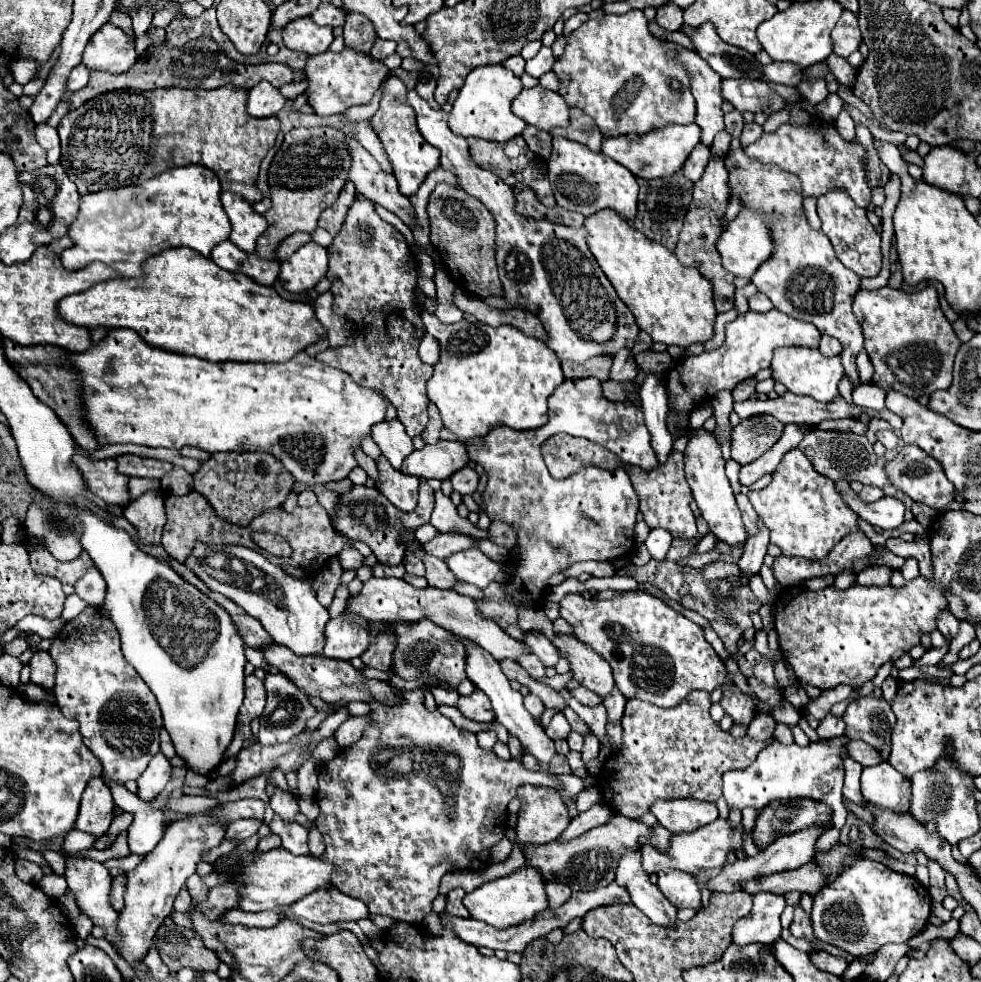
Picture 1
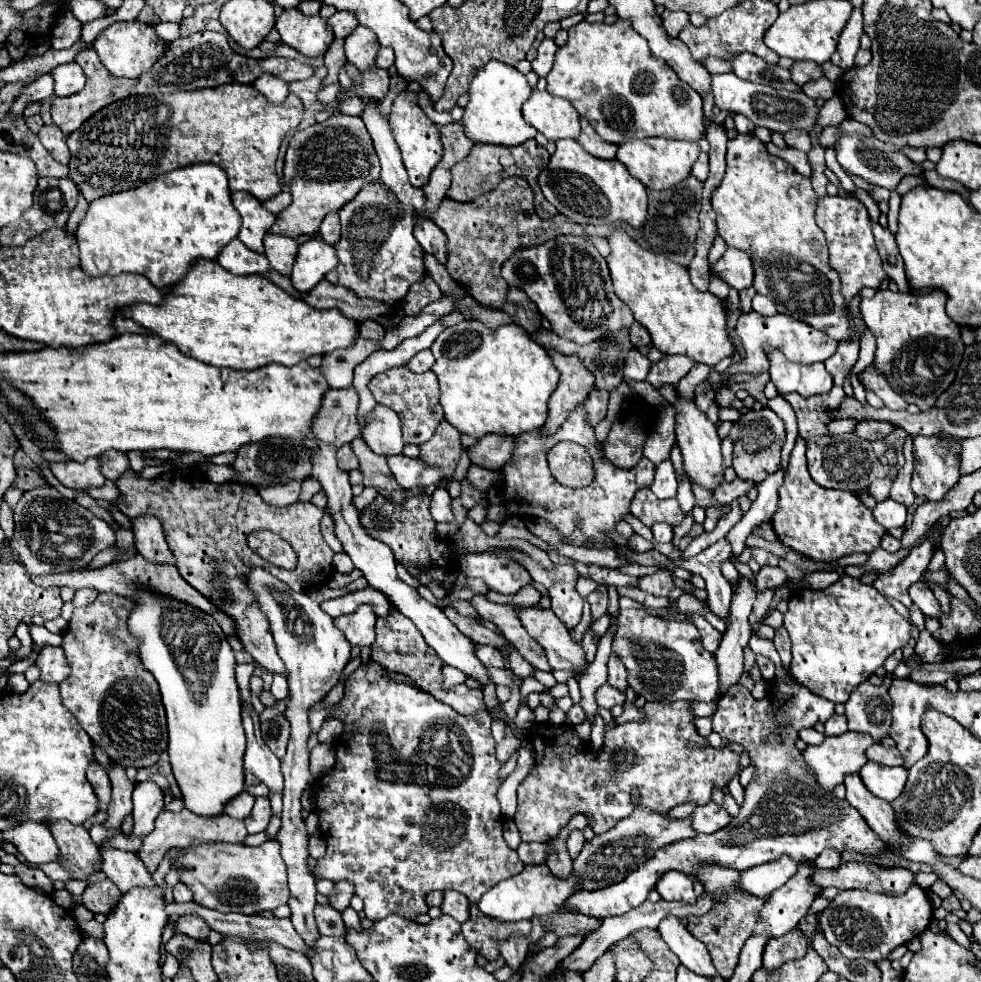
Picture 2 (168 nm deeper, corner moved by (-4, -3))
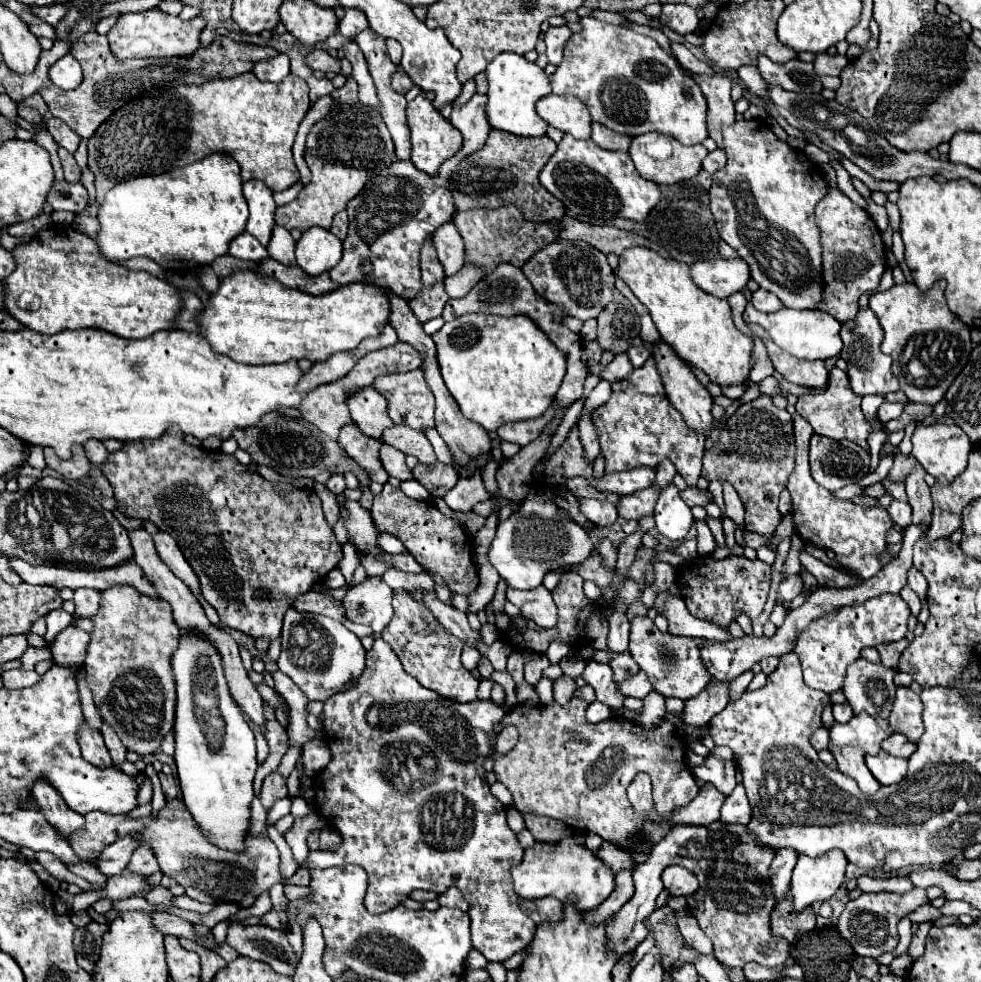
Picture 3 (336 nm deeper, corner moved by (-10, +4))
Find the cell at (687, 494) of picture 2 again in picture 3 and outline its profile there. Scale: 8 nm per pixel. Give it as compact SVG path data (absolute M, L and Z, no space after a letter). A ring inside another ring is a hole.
M806 547L800 549L800 563L806 571L810 571L816 579L818 579L818 585L828 585L828 587L856 587L862 583L862 579L854 577L854 575L848 575L840 569L834 569L822 561L818 561L816 557L812 557Z

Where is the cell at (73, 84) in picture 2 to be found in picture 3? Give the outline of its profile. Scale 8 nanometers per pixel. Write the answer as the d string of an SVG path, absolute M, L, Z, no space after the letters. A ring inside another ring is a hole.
M64 55L64 59L52 65L50 79L60 89L76 89L82 83L82 67L72 55Z

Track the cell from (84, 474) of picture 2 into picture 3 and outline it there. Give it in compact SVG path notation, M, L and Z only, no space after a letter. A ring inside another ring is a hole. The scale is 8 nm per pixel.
M78 445L78 447L72 447L72 459L64 461L60 459L52 449L44 447L44 457L46 457L46 463L50 469L62 473L68 481L78 481L82 477L86 477L90 473L90 467L92 463L88 461L84 449Z

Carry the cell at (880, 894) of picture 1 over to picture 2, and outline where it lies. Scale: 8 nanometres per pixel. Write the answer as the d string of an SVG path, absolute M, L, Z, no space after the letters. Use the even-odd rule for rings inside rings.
M912 886L902 896L874 894L866 890L844 890L840 892L830 908L820 914L820 930L826 940L836 946L846 958L866 958L872 962L884 960L896 946L910 942L920 936L932 918L928 896L920 886Z

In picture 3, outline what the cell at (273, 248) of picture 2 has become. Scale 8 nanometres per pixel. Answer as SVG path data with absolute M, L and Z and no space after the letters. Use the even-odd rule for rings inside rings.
M276 225L272 231L272 239L268 243L270 257L284 263L284 265L296 265L294 249L296 249L296 241L292 239L292 235L284 227Z

